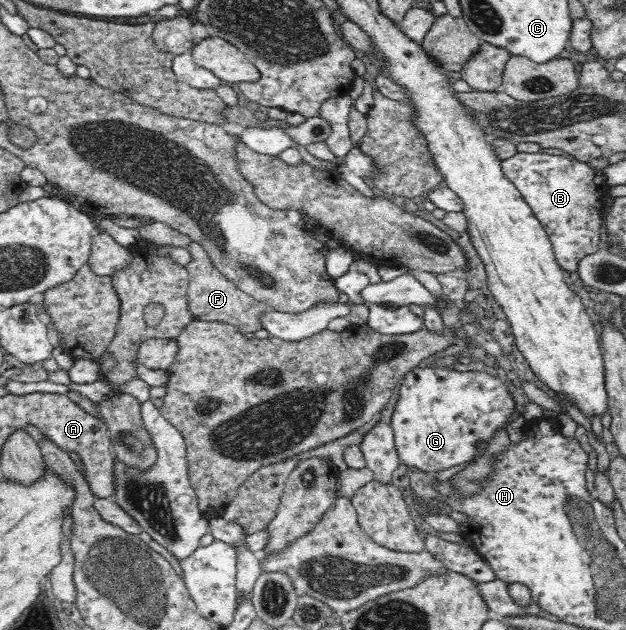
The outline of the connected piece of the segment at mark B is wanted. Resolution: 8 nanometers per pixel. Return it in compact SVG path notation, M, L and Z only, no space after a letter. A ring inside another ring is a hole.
M518 152L514 157L502 160L504 175L520 190L525 202L546 230L553 246L557 265L569 273L578 273L578 265L584 257L600 249L600 215L604 209L602 189L606 187L601 172L587 162L573 160L555 154Z

